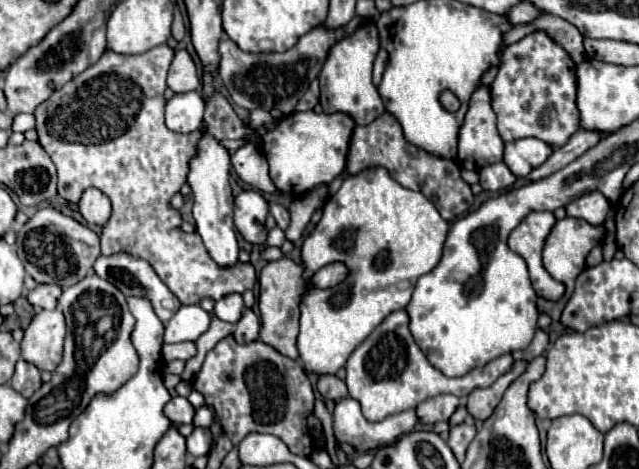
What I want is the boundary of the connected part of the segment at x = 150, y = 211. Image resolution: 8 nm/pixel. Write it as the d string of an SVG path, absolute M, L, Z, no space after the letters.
M167 44L141 56L117 56L107 50L97 64L39 104L35 118L39 142L57 166L59 196L77 203L83 190L93 186L113 202L113 216L101 232L101 252L125 250L149 260L181 304L197 304L201 298L221 300L233 292L253 290L257 276L253 266L243 262L233 268L217 268L209 260L201 236L181 232L181 214L169 206L169 198L187 180L189 156L197 146L197 132L171 132L163 120L165 76L173 54Z

